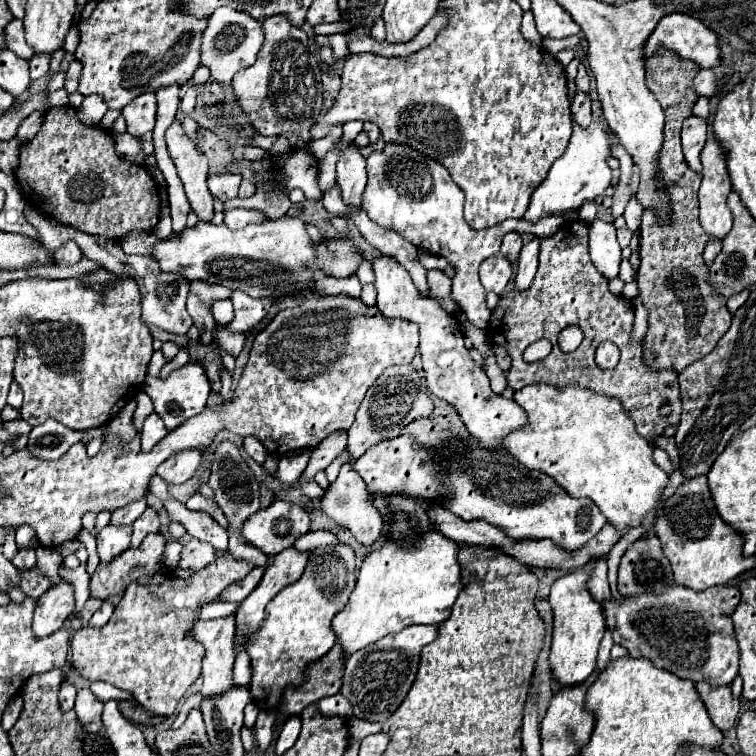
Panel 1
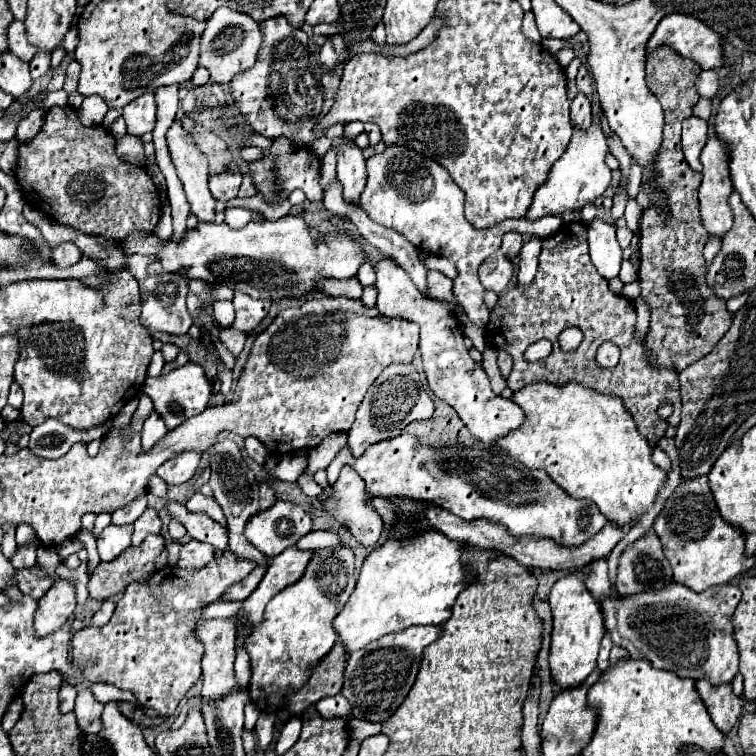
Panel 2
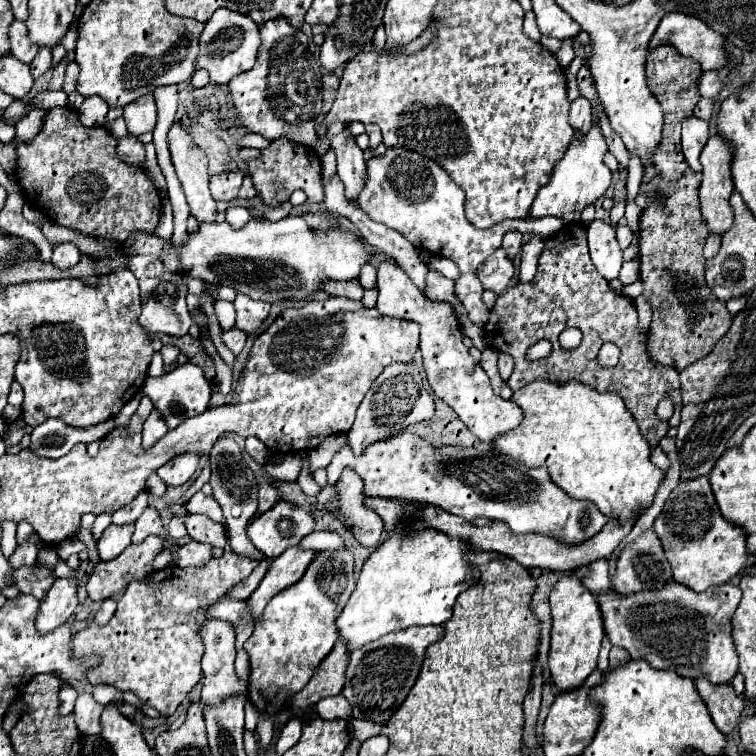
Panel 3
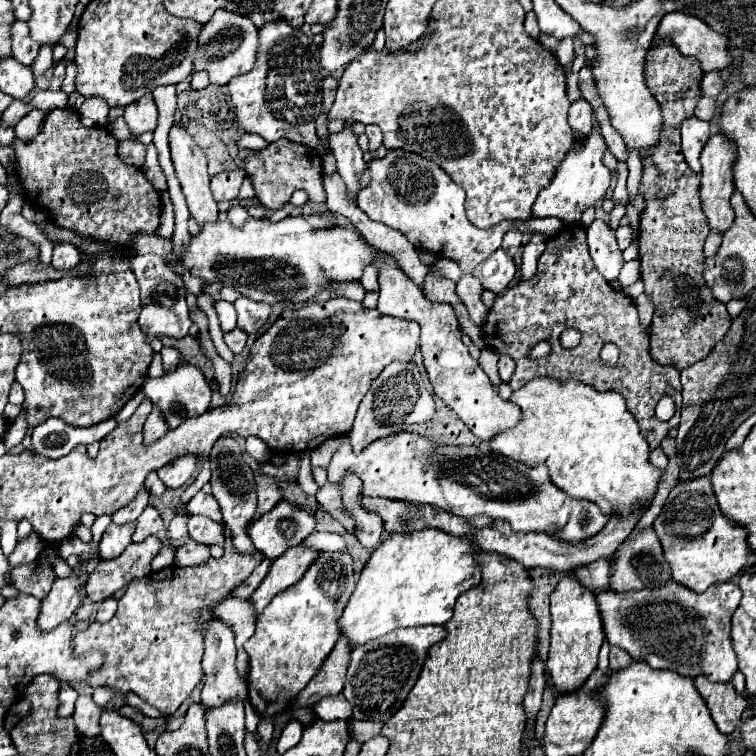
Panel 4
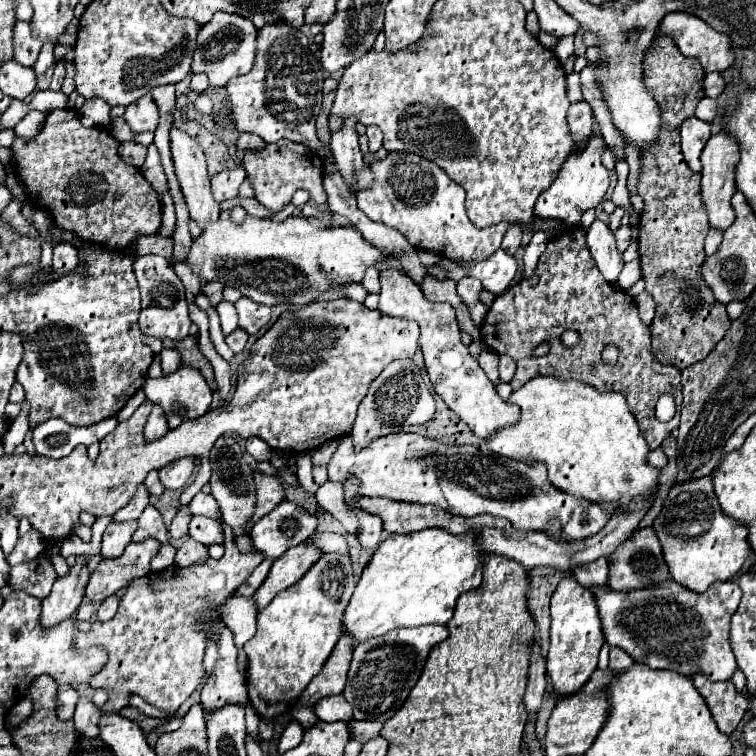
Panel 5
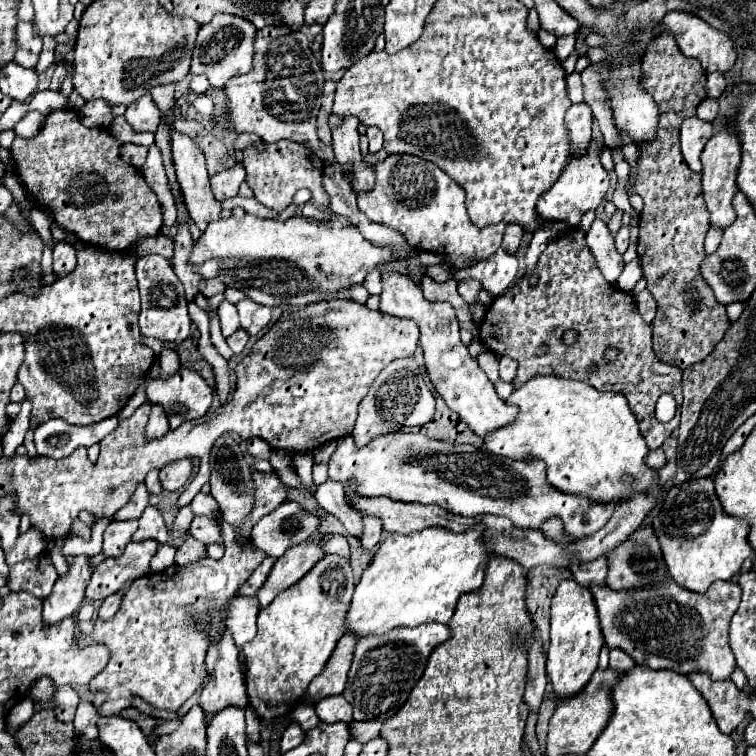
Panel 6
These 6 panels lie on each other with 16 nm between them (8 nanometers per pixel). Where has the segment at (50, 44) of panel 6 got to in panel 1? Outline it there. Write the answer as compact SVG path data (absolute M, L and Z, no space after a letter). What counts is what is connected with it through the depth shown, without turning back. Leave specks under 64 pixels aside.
M32 56L32 60L30 60L30 78L38 80L40 76L44 76L44 72L48 72L48 64L50 64L48 56L46 58L44 56Z

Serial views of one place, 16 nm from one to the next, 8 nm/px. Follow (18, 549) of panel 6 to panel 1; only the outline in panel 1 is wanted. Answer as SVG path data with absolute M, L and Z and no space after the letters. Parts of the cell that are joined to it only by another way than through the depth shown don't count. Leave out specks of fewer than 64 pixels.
M28 548L28 550L18 550L18 554L16 554L16 558L12 560L12 564L14 564L16 568L20 568L20 570L24 570L24 568L34 568L34 566L36 566L36 554L34 554L34 550L32 550L32 548Z

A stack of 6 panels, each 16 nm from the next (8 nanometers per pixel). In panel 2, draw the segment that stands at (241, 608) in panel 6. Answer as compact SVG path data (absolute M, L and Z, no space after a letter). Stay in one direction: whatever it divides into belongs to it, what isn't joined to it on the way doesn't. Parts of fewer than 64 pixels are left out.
M212 602L202 610L204 619L214 618L232 618L234 622L238 622L238 612L242 608L242 602Z

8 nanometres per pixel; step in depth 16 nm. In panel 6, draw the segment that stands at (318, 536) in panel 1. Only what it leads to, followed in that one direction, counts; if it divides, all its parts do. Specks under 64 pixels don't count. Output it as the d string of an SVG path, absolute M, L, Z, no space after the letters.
M324 534L320 542L326 552L334 552L338 556L350 556L350 546L348 546L346 538L340 534Z

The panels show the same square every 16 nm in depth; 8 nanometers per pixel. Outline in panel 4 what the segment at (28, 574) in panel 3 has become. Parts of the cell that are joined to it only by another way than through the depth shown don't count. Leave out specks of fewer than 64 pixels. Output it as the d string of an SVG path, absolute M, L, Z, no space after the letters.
M36 560L30 566L18 566L12 568L12 584L24 592L24 594L32 594L38 600L42 600L46 596L46 592L52 588L56 576L52 568L44 568L44 564L40 564L40 560Z

